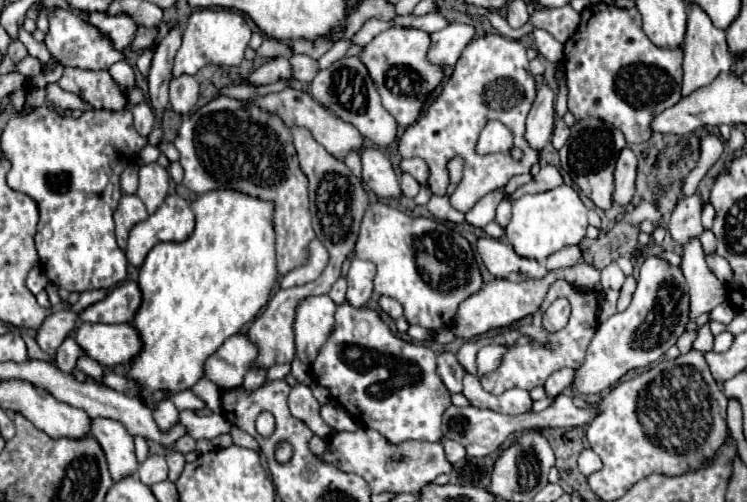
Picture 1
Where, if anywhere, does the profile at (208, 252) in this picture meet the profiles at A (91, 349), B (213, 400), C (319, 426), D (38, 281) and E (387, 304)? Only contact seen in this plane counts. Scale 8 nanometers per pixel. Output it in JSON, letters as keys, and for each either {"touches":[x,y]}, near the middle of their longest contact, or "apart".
{"A":{"touches":[138,340]},"B":{"touches":[197,381]},"C":"apart","D":"apart","E":"apart"}

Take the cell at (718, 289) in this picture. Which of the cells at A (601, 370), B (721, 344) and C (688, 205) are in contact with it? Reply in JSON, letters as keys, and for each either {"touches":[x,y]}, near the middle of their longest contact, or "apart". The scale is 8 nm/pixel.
{"A":{"touches":[688,294]},"B":"apart","C":{"touches":[690,241]}}

